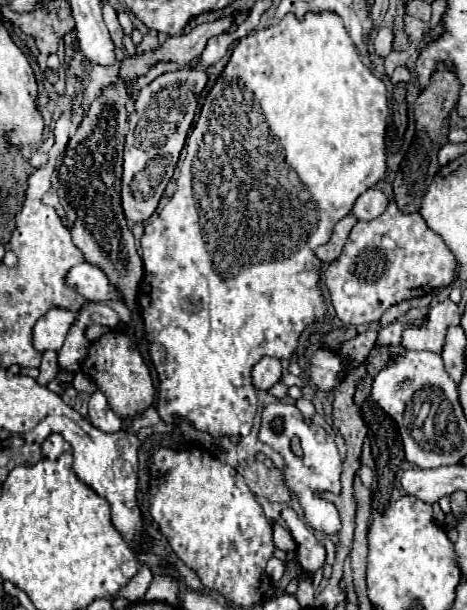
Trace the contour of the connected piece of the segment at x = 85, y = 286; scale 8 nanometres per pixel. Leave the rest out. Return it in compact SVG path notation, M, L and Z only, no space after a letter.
M87 261L71 267L71 271L67 273L67 283L73 285L87 301L93 303L105 303L113 299L123 301L119 287L113 287L109 283L109 277L101 269Z

